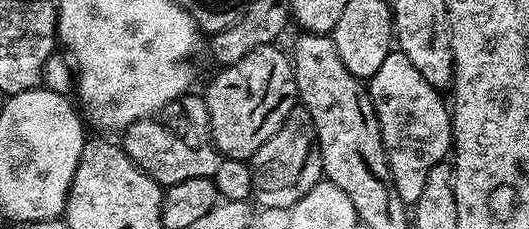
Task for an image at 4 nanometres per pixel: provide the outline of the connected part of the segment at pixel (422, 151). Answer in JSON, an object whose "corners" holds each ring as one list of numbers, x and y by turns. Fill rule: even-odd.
{"corners":[[393,50,381,62,369,81,371,101,377,114,383,148,393,174,393,186,404,204,413,206,425,190,425,177,433,166,444,163,453,148,449,104,442,100,440,89,429,86,405,54]]}

